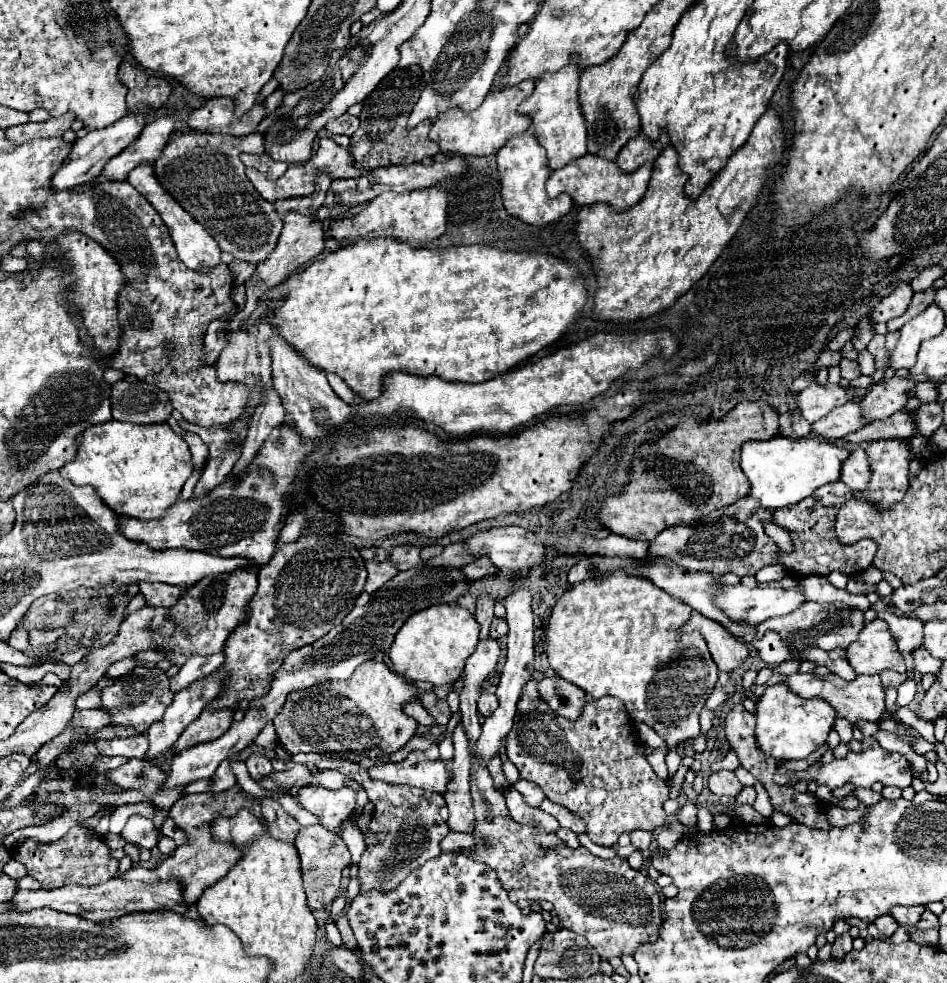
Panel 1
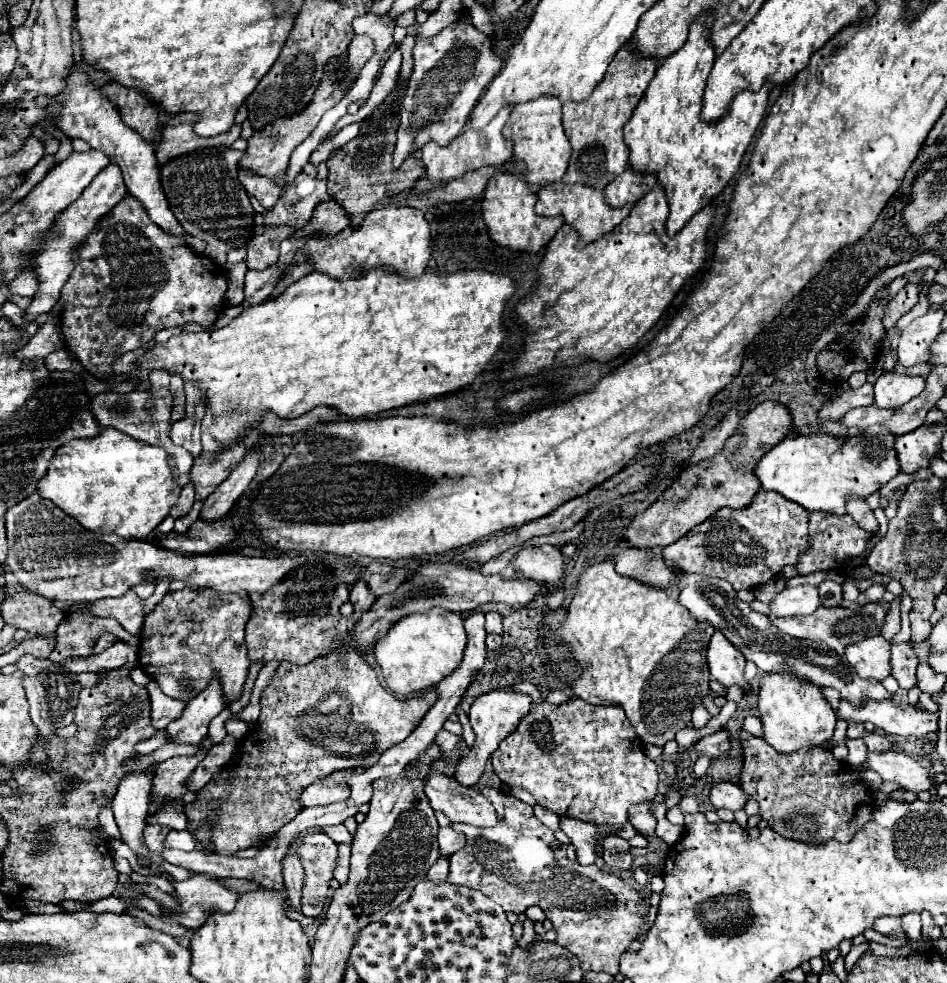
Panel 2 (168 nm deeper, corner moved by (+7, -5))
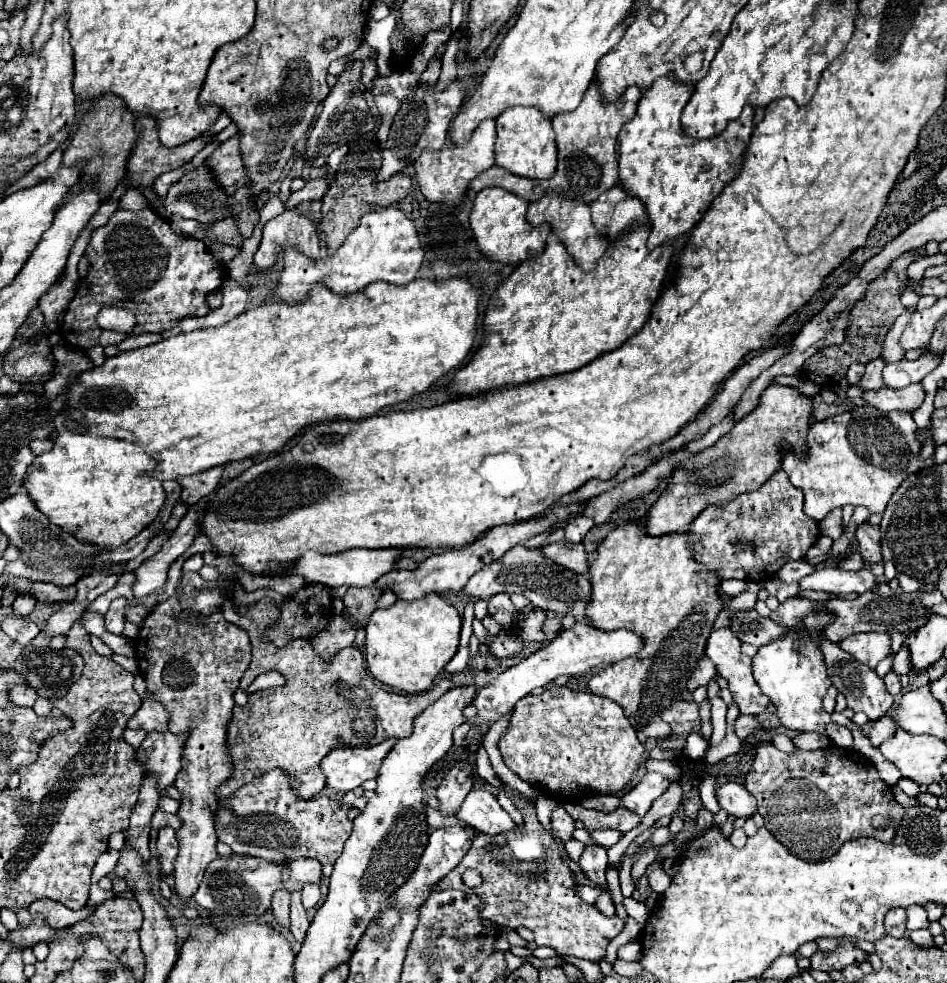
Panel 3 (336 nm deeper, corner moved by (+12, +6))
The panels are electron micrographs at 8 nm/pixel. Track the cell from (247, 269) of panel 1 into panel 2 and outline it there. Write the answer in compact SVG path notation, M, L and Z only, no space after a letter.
M259 213L255 215L253 225L254 235L252 235L252 239L248 241L248 247L246 247L248 249L248 269L266 269L266 267L270 267L278 261L278 255L280 255L278 247L286 237L290 237L294 233L294 229L286 227L286 225L282 225L282 227L264 227L264 216Z

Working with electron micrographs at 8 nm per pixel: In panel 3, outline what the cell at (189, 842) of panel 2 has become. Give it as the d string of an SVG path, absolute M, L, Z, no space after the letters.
M163 828L157 834L157 852L159 852L159 860L161 860L161 870L165 874L173 872L173 864L179 852L179 840L173 828Z

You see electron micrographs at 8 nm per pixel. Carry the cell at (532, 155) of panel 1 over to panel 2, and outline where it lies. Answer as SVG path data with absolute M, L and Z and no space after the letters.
M512 161L512 169L502 169L492 177L492 181L486 187L484 201L482 201L482 217L488 227L490 239L496 245L508 247L512 251L528 251L538 253L542 247L546 247L556 231L562 227L562 217L540 217L534 211L536 195L530 191L528 183L522 177L522 165L516 165Z

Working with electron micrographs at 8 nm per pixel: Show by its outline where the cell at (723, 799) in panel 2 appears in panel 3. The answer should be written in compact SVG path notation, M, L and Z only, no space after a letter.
M725 782L717 788L715 796L717 796L719 806L737 818L751 816L757 810L755 796L751 796L751 792L747 792L747 788L743 784Z

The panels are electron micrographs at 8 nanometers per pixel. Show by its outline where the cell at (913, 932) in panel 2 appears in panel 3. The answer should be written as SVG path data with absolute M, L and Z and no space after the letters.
M909 906L907 908L907 930L919 930L919 928L927 928L929 920L927 920L927 912L923 906Z

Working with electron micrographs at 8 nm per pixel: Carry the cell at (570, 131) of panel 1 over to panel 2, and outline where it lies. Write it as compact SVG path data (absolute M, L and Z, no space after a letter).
M540 97L528 103L514 105L508 123L504 125L504 137L514 145L514 161L524 163L524 179L530 185L548 185L560 181L570 161L570 141L562 127L562 101L556 97Z

